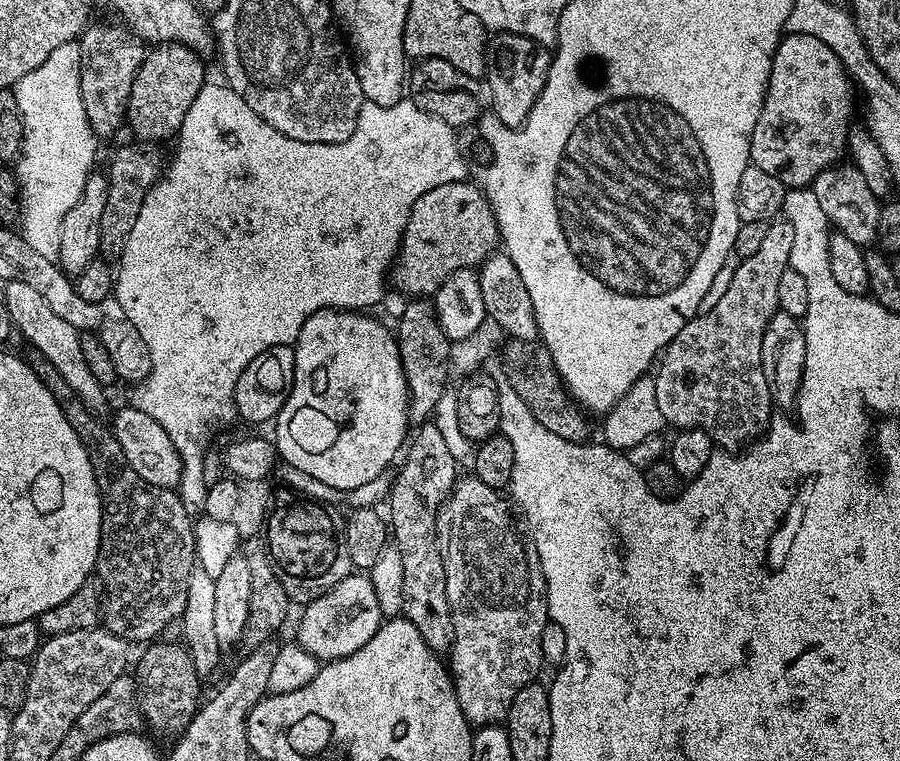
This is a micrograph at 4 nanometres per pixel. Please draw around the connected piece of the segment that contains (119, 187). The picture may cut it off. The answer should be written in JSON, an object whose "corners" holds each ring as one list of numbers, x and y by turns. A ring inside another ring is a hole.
{"corners":[[131,142,124,144,116,152,112,165,106,169,108,189,106,190,106,206,102,209,102,230,100,231,99,255,105,261,119,261,125,248,129,247,137,229,136,223,144,211,144,199,149,190,162,175,160,152,155,143]]}

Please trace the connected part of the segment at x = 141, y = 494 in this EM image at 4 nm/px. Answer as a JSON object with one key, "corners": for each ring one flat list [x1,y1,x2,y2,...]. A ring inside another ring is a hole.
{"corners":[[32,350,29,353,26,356,28,365,34,370,34,374,38,374,46,390,54,394,54,402,62,406,62,414,66,414,70,426,74,426,74,434,78,434,81,442,88,445,90,466,98,482,100,505,104,513,100,527,100,549,96,559,95,575,102,589,102,626,110,634,122,638,132,646,155,641,159,637,156,635,163,628,170,627,172,623,175,625,186,610,190,574,198,562,193,517,173,489,154,486,146,482,146,478,139,476,126,462,126,454,122,454,122,446,118,446,115,436,111,431,106,430,105,425,103,428,96,421,99,420,97,415,89,412,82,398,78,398,78,394,70,390,66,378,62,378,62,374,58,374,58,370,50,366,50,362,41,352]]}

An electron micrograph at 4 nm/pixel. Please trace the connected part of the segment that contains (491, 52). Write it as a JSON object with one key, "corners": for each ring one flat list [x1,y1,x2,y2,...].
{"corners":[[498,32,489,39,486,45,486,88,492,91,491,111,506,127,520,128,526,122,540,91,546,86,551,65,552,52,522,34]]}

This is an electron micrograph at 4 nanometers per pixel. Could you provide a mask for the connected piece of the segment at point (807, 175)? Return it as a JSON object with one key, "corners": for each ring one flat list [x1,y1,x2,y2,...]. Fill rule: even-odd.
{"corners":[[788,32,776,47,764,105,751,136,750,162,774,174,785,189,807,189,827,168,841,163,852,120,854,85,838,54,810,34]]}

